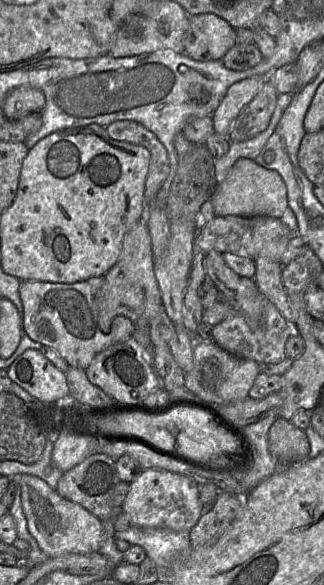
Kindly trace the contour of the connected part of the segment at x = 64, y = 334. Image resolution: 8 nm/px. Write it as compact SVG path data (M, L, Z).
M103 276L73 284L21 281L19 295L23 305L23 330L32 340L53 348L70 367L85 370L99 352L113 344L129 339L135 331L135 324L124 315L117 315L113 319L109 333L103 333L100 330L97 321L96 294L102 283Z

